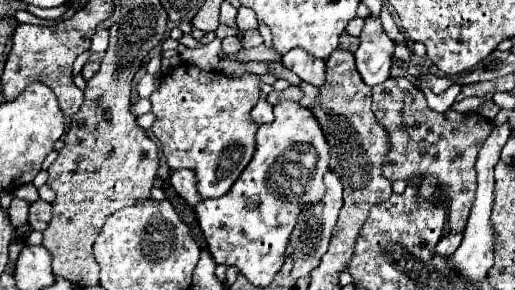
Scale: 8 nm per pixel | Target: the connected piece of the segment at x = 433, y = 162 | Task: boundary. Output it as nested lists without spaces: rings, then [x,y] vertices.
[[[387,78],[385,82],[373,86],[373,114],[381,128],[387,130],[391,148],[383,160],[383,176],[389,180],[409,180],[409,178],[439,178],[439,196],[447,204],[447,226],[449,232],[465,228],[469,218],[477,176],[475,160],[477,154],[491,134],[491,120],[479,114],[461,114],[455,110],[435,112],[427,106],[423,92],[407,78]]]

